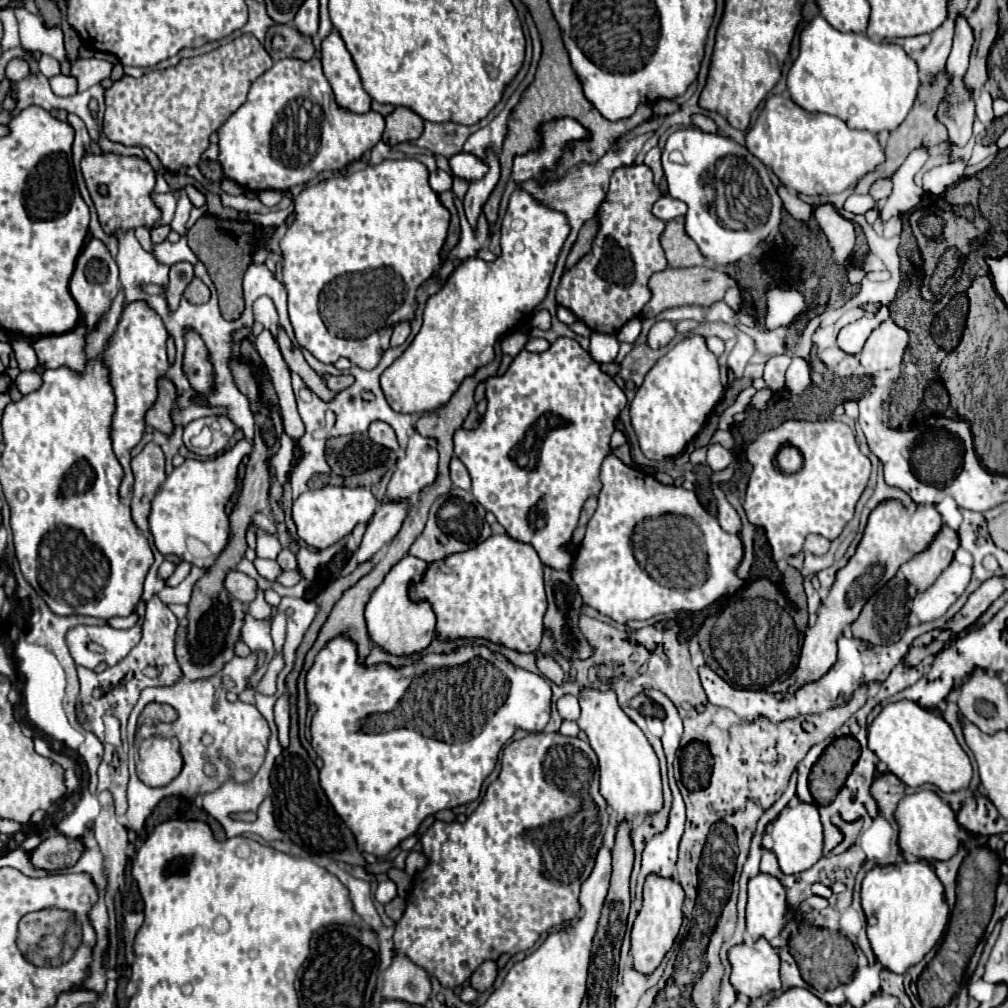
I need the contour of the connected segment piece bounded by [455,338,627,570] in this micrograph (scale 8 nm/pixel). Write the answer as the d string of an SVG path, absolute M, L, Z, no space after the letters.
M557 338L541 354L521 350L503 376L487 380L485 396L487 412L481 424L475 430L455 432L455 454L471 474L471 492L485 510L497 516L511 540L533 546L545 566L569 570L573 556L567 544L585 500L601 490L601 462L609 452L609 438L619 412L627 406L627 398L613 378L601 370L601 364L573 338Z

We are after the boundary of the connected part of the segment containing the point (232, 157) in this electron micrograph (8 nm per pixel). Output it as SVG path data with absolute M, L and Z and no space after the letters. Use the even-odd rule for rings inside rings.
M283 58L251 84L245 104L217 130L219 162L225 176L247 190L285 190L297 184L307 184L323 170L337 170L355 162L381 140L383 128L385 120L381 114L373 110L367 114L355 114L335 102L319 58L311 58L307 62L299 62L299 58Z

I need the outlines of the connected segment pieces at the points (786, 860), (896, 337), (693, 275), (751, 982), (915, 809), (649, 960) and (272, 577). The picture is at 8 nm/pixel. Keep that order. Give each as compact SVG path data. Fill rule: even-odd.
M795 796L777 816L777 820L771 828L771 838L773 838L771 850L777 854L779 868L785 874L797 874L797 872L811 868L823 856L823 824L821 824L821 816L819 816L819 806L801 802Z
M891 318L881 322L867 338L861 350L861 366L869 372L881 372L901 366L909 346L909 332L897 326Z
M695 266L695 268L667 268L663 272L657 272L649 278L649 288L653 292L651 300L643 308L645 318L655 318L659 312L675 306L685 304L697 304L697 306L709 306L715 300L721 300L727 292L727 288L737 286L737 282L725 274L719 268L707 268L707 266Z
M765 938L733 946L729 950L729 962L733 966L731 984L737 992L759 998L781 988L779 954Z
M917 790L915 794L905 796L895 810L895 820L899 824L901 850L917 860L949 860L959 848L955 812L933 790Z
M649 876L643 888L643 906L633 922L631 928L631 956L633 956L633 968L641 974L651 974L661 964L669 948L673 946L677 932L683 922L683 888L671 880L671 878L657 878Z
M257 558L253 564L255 564L257 572L259 572L263 578L267 578L269 582L275 582L275 580L279 578L279 574L281 574L281 566L279 566L275 560L263 560L263 558Z

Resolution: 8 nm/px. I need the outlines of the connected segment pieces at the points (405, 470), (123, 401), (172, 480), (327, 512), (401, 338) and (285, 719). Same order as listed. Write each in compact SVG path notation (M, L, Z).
M413 434L409 438L405 454L397 460L397 470L387 486L391 500L409 498L413 500L423 486L431 484L437 476L437 440Z
M135 300L127 302L119 320L119 326L109 340L109 346L103 352L103 362L107 362L107 370L111 370L111 388L117 398L117 410L111 426L111 438L113 438L113 450L115 456L119 458L125 478L119 488L119 496L125 498L127 502L131 498L131 486L133 486L133 472L129 468L131 460L131 448L141 440L145 432L145 414L151 410L157 398L157 380L165 376L169 364L167 364L167 330L163 326L163 320L151 306L147 306L145 300Z
M239 440L233 448L217 454L215 458L207 460L185 460L181 466L177 466L161 486L159 494L155 494L151 502L151 514L149 514L149 530L153 534L157 550L165 554L175 554L187 562L191 562L197 568L211 568L215 564L215 558L223 552L223 546L227 546L227 512L225 504L237 490L237 472L239 464L245 456L249 456L253 450L253 444L247 440Z
M325 486L321 490L307 490L293 502L293 520L297 534L313 548L325 550L353 532L357 524L367 524L375 512L377 500L369 488L337 488Z
M399 322L393 330L393 336L391 336L391 346L401 346L409 336L409 324L407 322Z
M283 694L275 704L275 724L279 728L279 742L283 748L289 744L289 698Z

